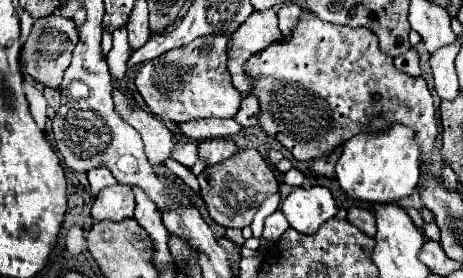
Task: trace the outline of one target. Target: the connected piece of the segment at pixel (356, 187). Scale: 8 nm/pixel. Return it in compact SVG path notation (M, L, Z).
M393 123L379 135L367 131L351 137L341 151L337 161L337 181L349 197L367 203L393 203L409 197L419 181L419 157L421 149L415 141L413 129L407 125Z

